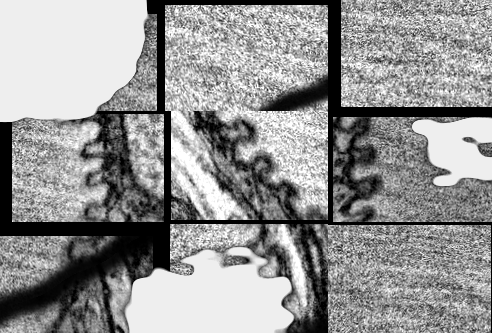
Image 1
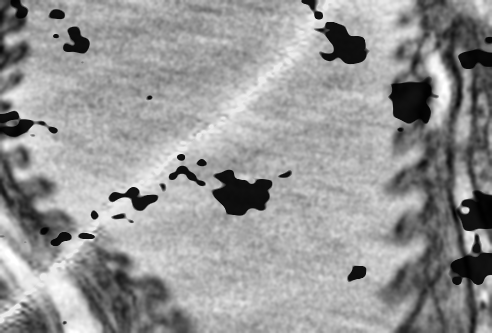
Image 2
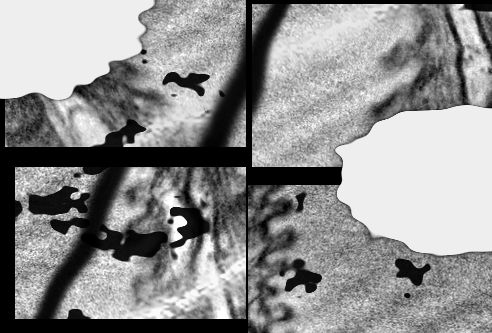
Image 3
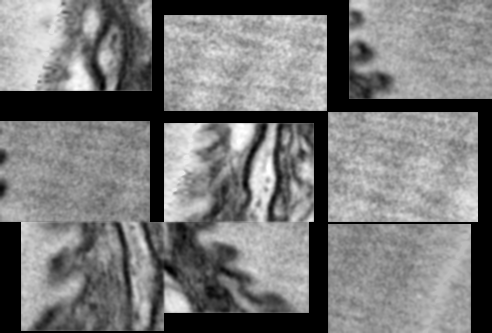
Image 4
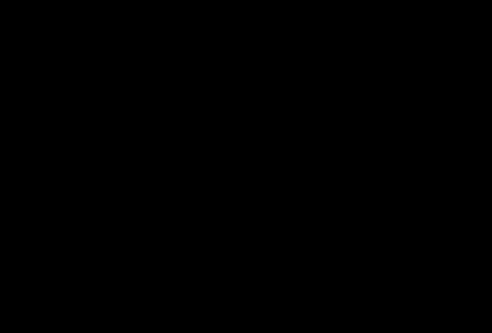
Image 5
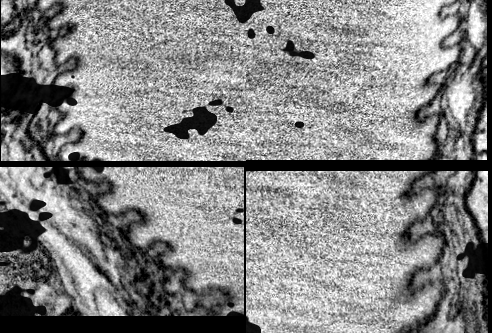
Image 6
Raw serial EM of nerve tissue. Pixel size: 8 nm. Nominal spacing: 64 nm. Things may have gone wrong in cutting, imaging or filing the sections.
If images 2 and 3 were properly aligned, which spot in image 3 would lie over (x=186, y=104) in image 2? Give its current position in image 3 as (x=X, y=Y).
(x=474, y=292)

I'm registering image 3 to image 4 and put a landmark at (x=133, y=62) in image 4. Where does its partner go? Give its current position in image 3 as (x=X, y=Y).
(x=229, y=193)

